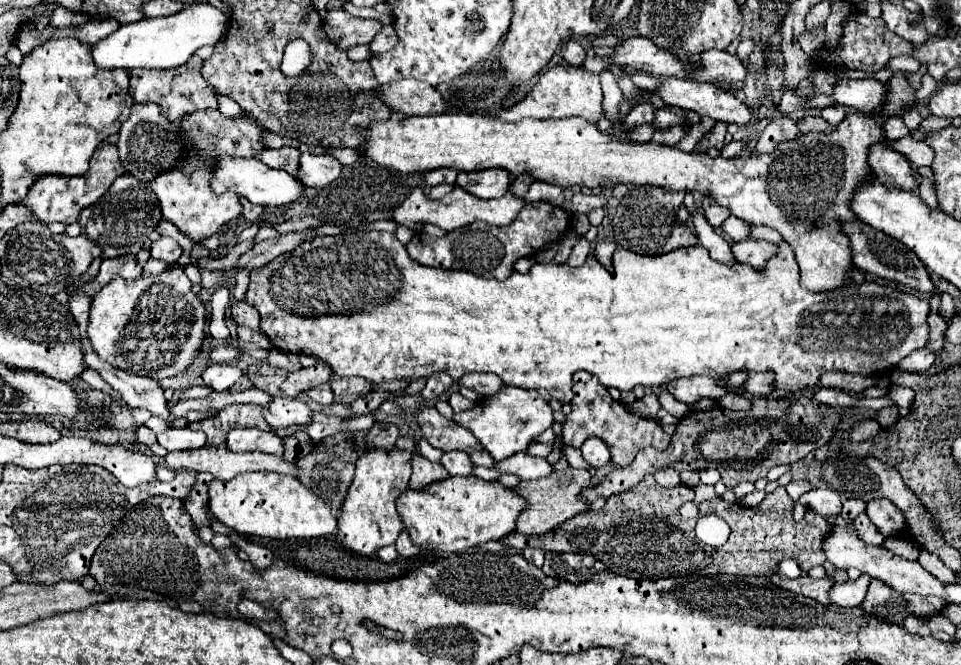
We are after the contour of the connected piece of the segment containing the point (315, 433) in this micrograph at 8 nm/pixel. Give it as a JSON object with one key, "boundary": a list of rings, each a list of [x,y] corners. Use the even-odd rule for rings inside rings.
{"boundary":[[[315,412],[313,420],[307,426],[293,426],[287,430],[275,430],[281,438],[289,436],[295,430],[305,430],[313,442],[321,442],[329,434],[339,434],[339,430],[369,430],[373,426],[373,414],[359,416],[359,418],[339,418],[339,416],[327,416],[323,412]]]}

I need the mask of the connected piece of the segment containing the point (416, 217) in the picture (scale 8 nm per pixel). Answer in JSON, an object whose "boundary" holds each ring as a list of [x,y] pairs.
{"boundary":[[[455,186],[447,196],[439,198],[439,200],[429,200],[429,198],[417,188],[417,190],[413,190],[413,192],[405,198],[405,202],[393,212],[393,220],[395,220],[397,224],[403,224],[403,226],[411,228],[411,230],[415,230],[417,226],[427,224],[427,222],[431,222],[431,224],[435,224],[435,226],[439,226],[439,228],[443,228],[443,230],[455,230],[455,228],[461,228],[461,226],[469,226],[469,224],[473,224],[473,222],[477,222],[477,220],[483,220],[483,222],[487,222],[487,224],[491,224],[491,226],[509,226],[509,222],[513,222],[513,218],[525,208],[525,204],[527,204],[527,200],[517,198],[517,196],[509,194],[509,192],[507,192],[505,196],[501,196],[501,198],[479,200],[479,198],[473,198],[473,194],[461,190],[461,186]]]}

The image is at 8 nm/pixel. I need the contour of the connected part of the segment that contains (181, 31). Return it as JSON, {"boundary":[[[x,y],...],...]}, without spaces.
{"boundary":[[[193,2],[173,16],[143,18],[139,22],[123,24],[117,32],[93,46],[93,60],[99,68],[177,68],[185,64],[195,50],[221,40],[225,32],[225,14],[207,2]]]}

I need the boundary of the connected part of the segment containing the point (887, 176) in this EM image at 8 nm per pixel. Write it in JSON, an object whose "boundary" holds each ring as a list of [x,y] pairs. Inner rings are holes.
{"boundary":[[[873,146],[869,166],[889,186],[899,186],[899,190],[917,190],[919,186],[909,160],[889,146]]]}

